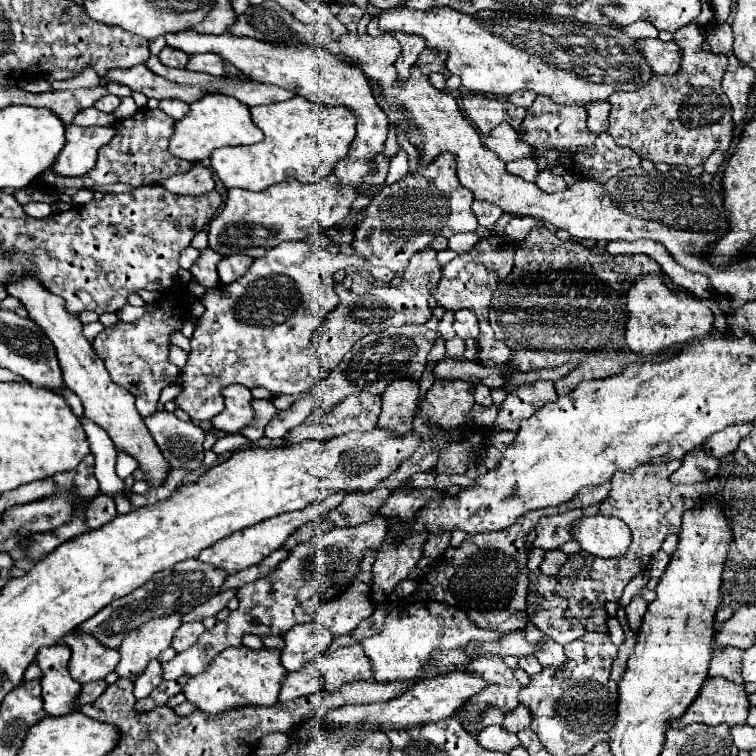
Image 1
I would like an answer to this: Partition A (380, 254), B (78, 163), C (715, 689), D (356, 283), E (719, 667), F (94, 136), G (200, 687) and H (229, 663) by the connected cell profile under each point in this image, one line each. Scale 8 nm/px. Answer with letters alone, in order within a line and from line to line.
A
B F
C
D
E
G H

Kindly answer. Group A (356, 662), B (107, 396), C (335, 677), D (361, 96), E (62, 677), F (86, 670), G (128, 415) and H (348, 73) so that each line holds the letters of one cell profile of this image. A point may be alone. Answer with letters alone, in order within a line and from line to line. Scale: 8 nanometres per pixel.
A C
B G
D H
E
F

